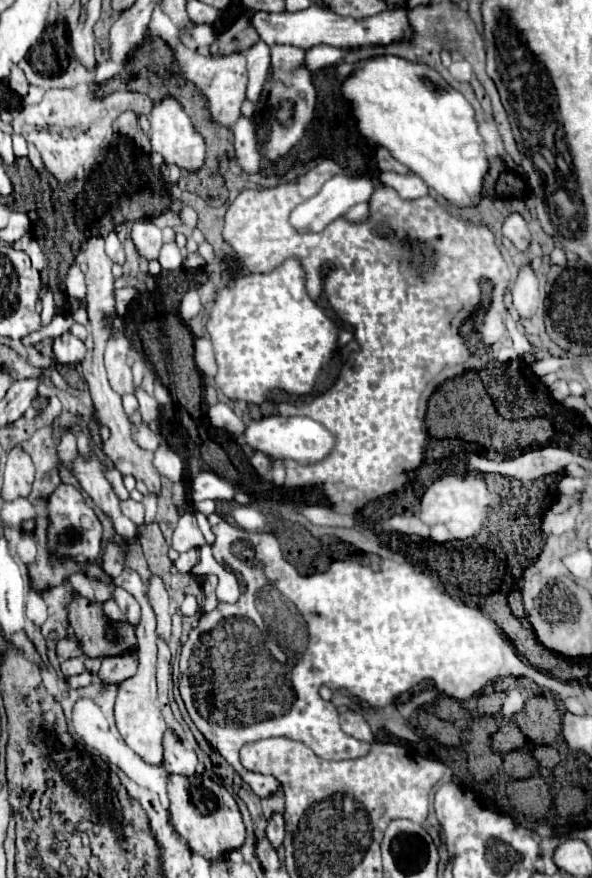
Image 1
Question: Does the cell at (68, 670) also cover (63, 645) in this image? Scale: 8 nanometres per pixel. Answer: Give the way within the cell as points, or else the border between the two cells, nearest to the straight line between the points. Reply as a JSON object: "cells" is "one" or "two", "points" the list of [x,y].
{"cells":"two","points":[[60,660],[65,661],[71,658],[78,658],[83,656]]}

